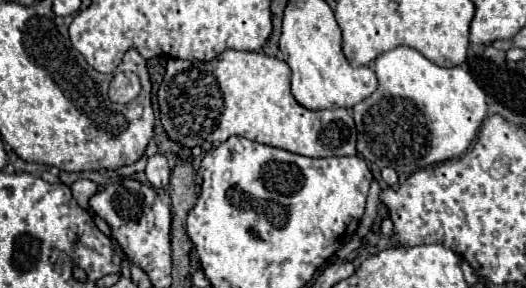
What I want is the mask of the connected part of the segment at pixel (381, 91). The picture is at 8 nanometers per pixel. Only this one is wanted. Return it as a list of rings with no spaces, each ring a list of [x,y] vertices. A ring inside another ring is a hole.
[[[397,46],[375,58],[375,74],[379,80],[377,90],[363,102],[353,106],[353,120],[357,126],[357,150],[359,156],[379,168],[391,166],[399,174],[413,174],[435,162],[461,156],[479,132],[479,126],[487,114],[485,92],[475,84],[471,74],[461,66],[441,68],[427,60],[421,52],[409,46]]]

